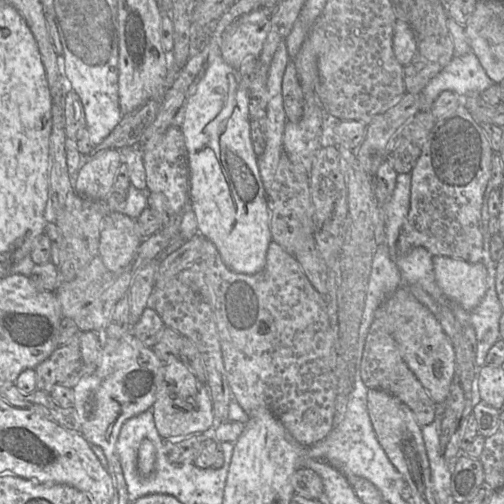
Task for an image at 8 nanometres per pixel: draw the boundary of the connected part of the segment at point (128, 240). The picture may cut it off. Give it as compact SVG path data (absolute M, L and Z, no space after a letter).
M108 212L102 222L98 255L108 270L118 273L128 266L142 241L136 220L120 212Z

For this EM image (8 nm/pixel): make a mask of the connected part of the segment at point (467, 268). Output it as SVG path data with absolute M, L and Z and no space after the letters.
M433 256L437 285L466 311L475 309L487 288L487 269L482 262L469 263L448 256Z

